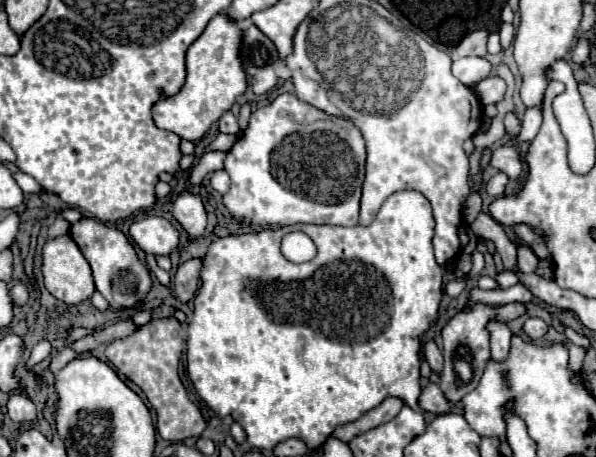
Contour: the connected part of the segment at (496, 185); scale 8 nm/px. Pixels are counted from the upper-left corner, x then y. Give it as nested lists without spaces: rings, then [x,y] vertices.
[[[497,172],[491,180],[487,180],[485,190],[487,190],[487,194],[503,194],[505,184],[507,184],[507,176],[503,172]]]

